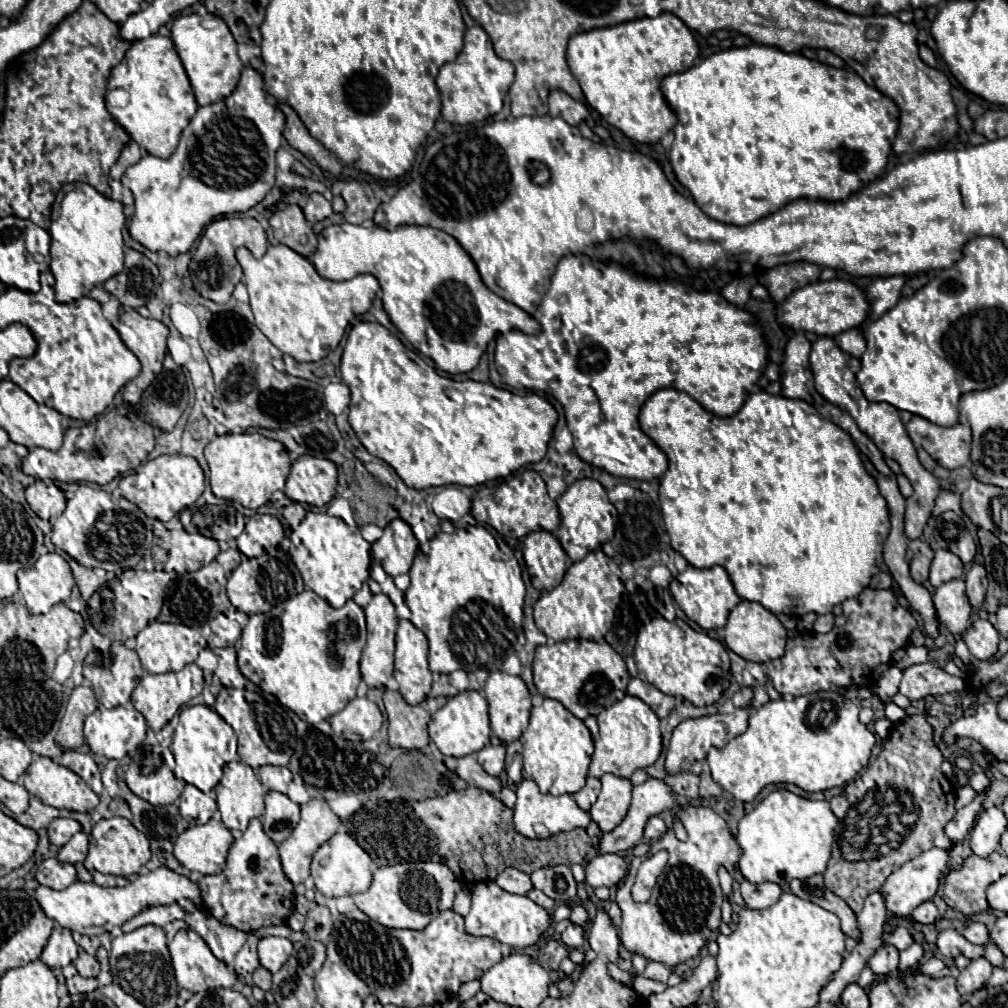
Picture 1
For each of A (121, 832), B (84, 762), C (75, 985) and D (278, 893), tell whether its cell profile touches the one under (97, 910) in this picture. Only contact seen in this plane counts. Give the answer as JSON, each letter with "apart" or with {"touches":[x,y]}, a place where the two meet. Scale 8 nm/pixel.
{"A":{"touches":[137,874]},"B":"apart","C":"apart","D":{"touches":[201,894]}}

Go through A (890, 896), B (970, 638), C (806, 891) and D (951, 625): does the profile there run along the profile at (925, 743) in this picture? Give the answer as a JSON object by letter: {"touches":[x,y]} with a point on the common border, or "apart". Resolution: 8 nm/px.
{"A":{"touches":[912,859]},"B":"apart","C":{"touches":[837,895]},"D":"apart"}

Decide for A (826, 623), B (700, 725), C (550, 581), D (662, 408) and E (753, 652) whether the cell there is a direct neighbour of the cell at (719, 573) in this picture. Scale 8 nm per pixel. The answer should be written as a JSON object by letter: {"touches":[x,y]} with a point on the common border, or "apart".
{"A":"apart","B":"apart","C":"apart","D":{"touches":[725,571]},"E":{"touches":[729,614]}}

